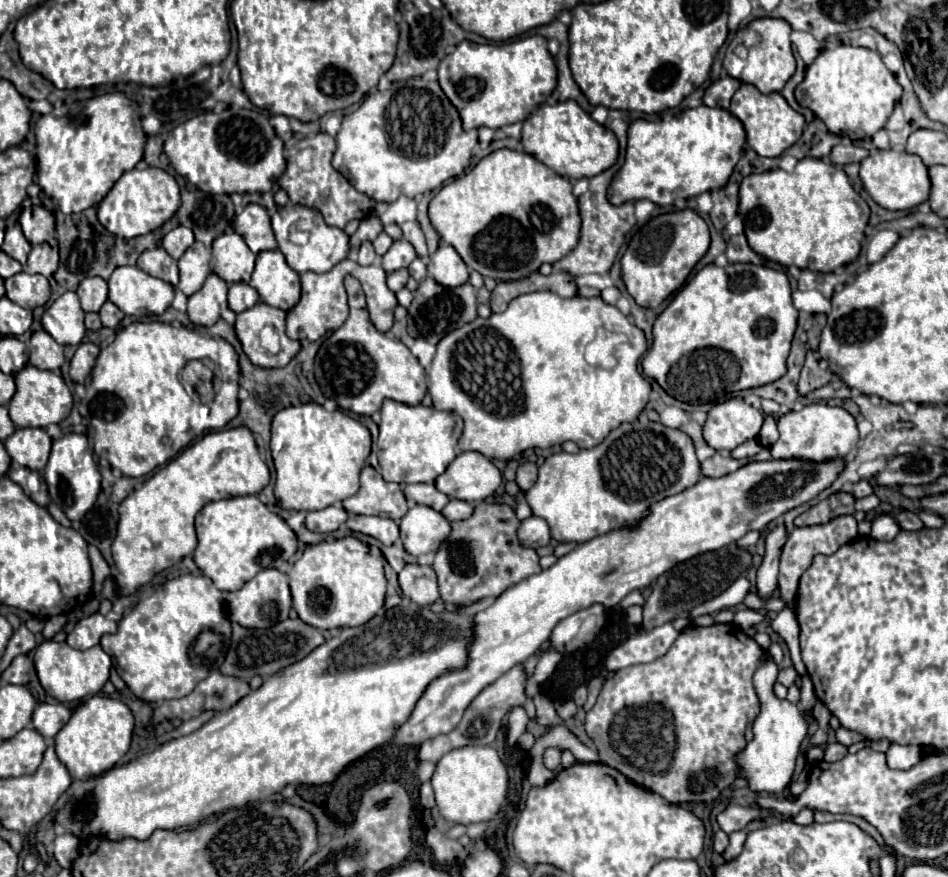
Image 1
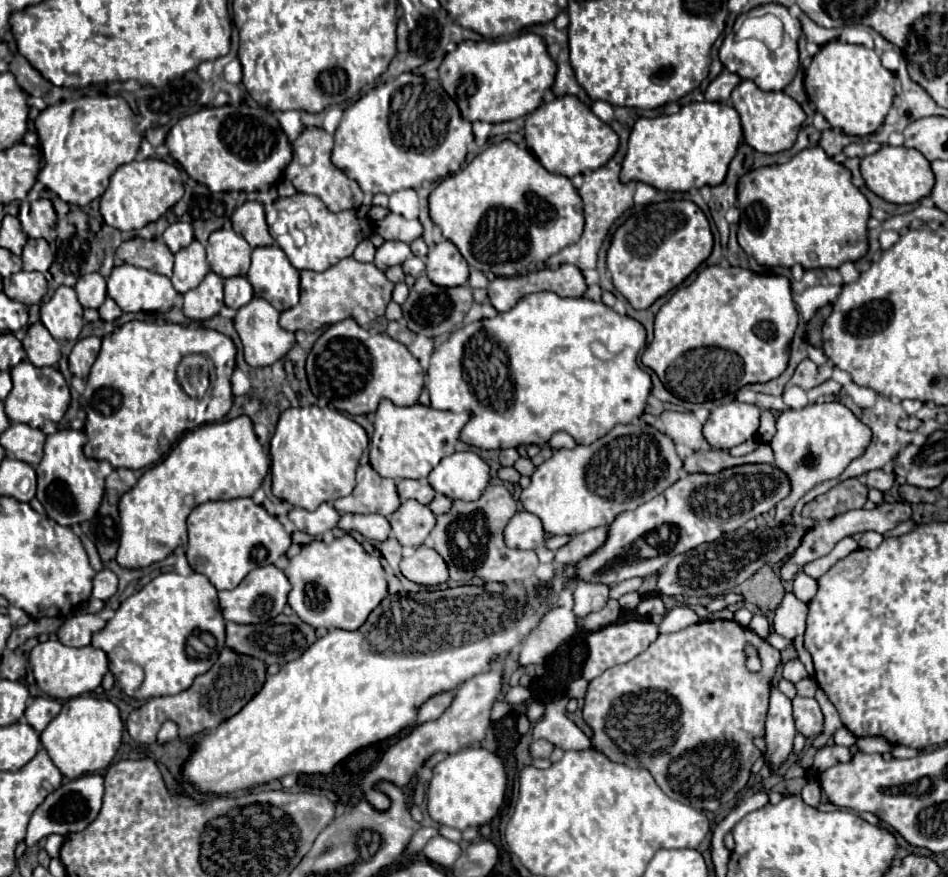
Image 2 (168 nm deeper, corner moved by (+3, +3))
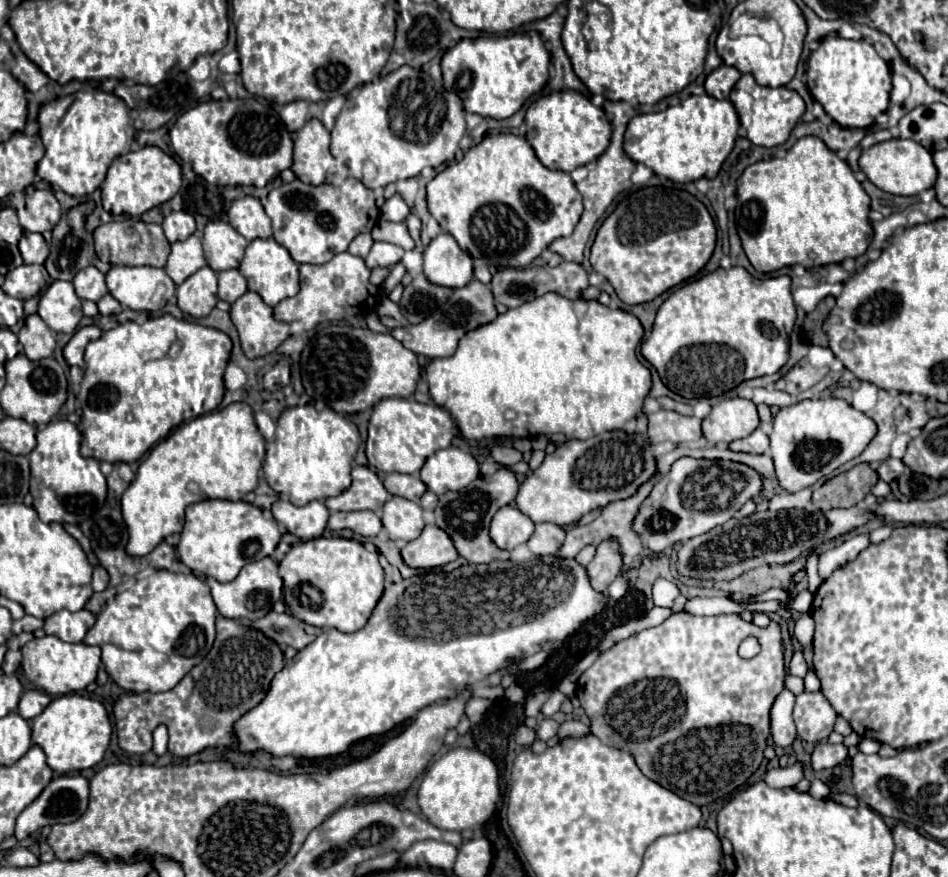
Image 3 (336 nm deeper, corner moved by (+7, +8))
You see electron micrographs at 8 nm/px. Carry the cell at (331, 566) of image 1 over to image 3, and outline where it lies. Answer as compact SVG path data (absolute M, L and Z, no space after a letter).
M327 532L319 538L299 542L300 539L291 533L282 536L281 540L290 545L297 543L279 562L279 576L283 580L283 602L295 618L317 628L337 628L341 632L357 632L367 624L373 608L383 594L383 568L379 563L380 552L372 543L369 548L355 541L361 540L361 537L354 534L351 539L336 535L329 538Z

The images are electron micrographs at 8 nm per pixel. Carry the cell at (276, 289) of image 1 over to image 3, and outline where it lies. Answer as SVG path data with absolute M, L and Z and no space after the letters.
M273 238L253 240L245 250L239 272L247 278L247 288L257 292L269 306L277 306L283 298L295 296L299 292L299 264L289 256L289 250L277 244Z

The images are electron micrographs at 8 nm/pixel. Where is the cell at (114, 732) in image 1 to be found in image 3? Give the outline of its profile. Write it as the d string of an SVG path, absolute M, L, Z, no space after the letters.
M65 694L51 700L51 704L31 720L33 742L43 748L47 764L57 774L85 770L103 760L111 740L111 722L101 702L83 698L79 694Z

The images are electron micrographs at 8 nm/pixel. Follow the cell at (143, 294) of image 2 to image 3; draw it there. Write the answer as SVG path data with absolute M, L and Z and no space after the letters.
M113 266L107 272L107 288L131 310L159 310L175 294L173 280L155 266Z

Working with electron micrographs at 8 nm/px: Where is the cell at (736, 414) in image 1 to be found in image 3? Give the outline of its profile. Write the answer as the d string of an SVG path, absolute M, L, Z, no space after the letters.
M729 398L713 406L711 414L703 420L703 436L711 444L733 442L749 436L759 426L757 408L751 400Z

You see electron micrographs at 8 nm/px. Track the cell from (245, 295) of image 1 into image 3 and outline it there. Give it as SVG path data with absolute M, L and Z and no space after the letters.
M223 270L217 274L219 278L219 298L233 304L239 296L247 292L247 282L239 270Z

